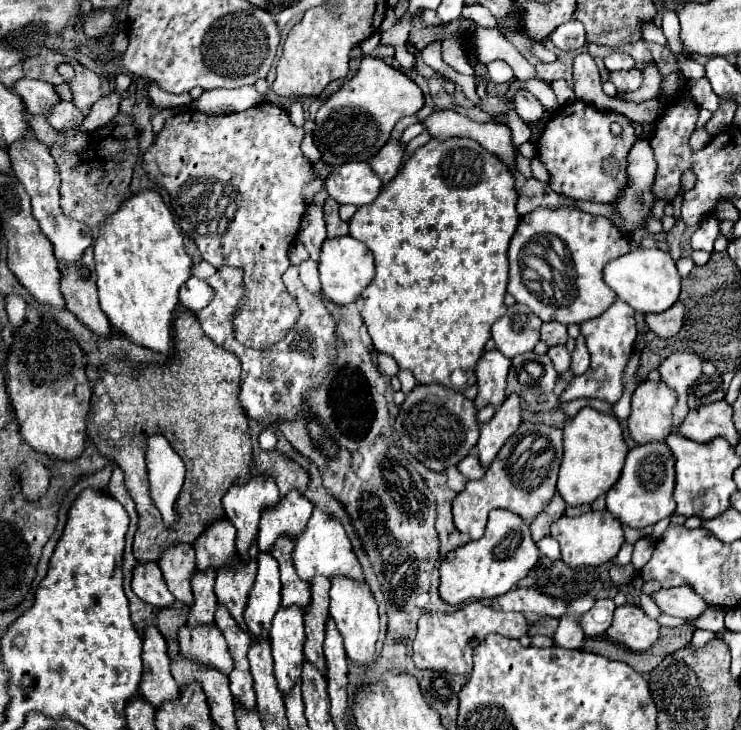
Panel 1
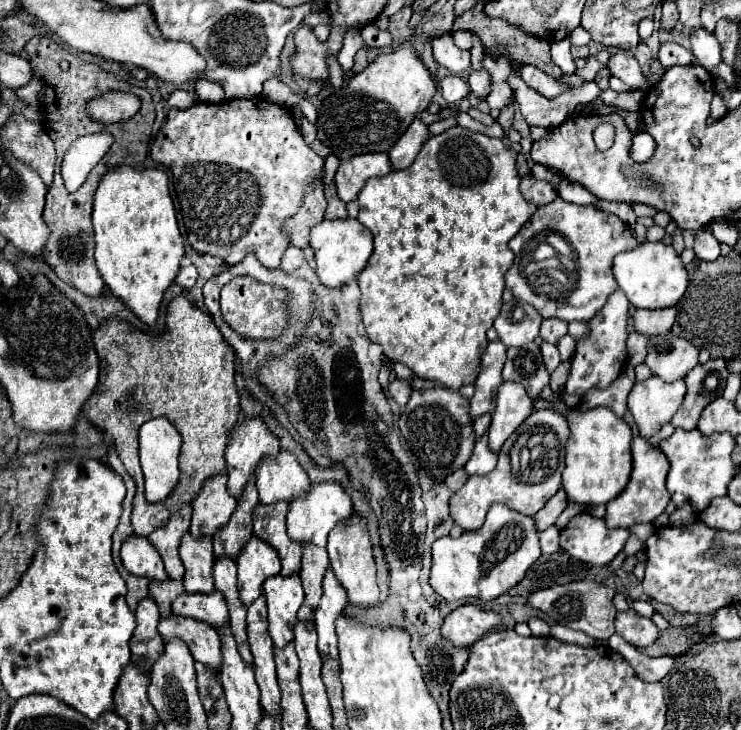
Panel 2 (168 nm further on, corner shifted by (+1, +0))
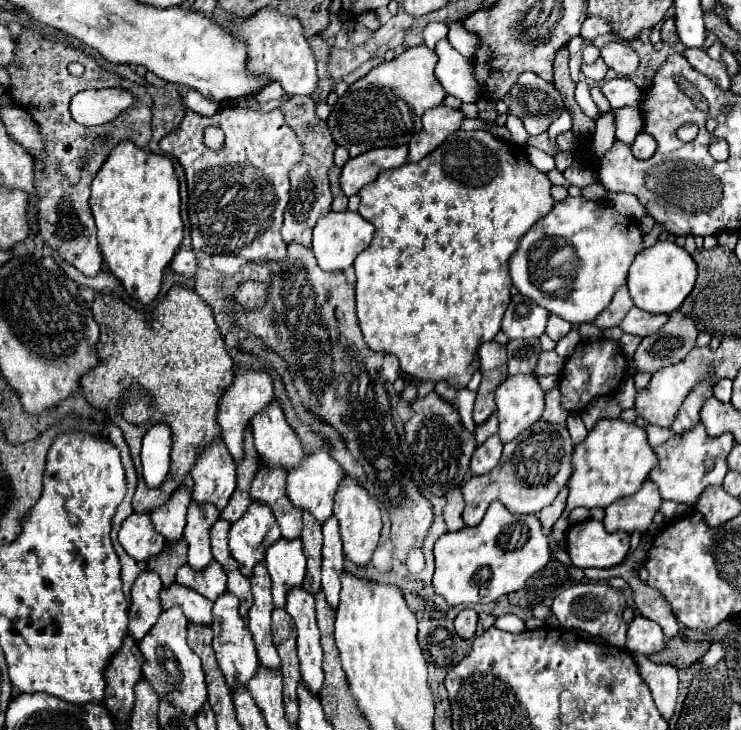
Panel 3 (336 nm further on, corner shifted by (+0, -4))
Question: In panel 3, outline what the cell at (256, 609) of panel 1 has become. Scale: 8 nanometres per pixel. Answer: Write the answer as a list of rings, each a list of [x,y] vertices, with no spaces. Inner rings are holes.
[[[252,502],[244,518],[230,526],[228,540],[230,554],[238,562],[240,572],[250,578],[254,568],[264,562],[264,550],[280,540],[280,528],[268,506]]]

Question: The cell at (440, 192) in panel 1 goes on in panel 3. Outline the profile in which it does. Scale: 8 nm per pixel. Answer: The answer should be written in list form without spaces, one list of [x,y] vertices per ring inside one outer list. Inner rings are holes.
[[[472,130],[472,132],[454,132],[450,134],[432,154],[428,154],[426,158],[422,158],[418,164],[404,164],[396,170],[386,170],[380,172],[378,178],[374,182],[370,182],[368,186],[364,186],[360,190],[360,210],[358,214],[362,218],[366,218],[368,222],[374,224],[376,232],[372,238],[372,244],[368,246],[368,250],[364,250],[356,260],[354,260],[354,270],[356,270],[356,318],[364,336],[364,342],[372,348],[372,350],[382,350],[386,354],[394,354],[400,360],[400,368],[402,372],[410,374],[412,378],[420,378],[420,380],[444,380],[448,382],[452,388],[466,388],[466,384],[470,382],[472,374],[480,368],[478,364],[478,348],[492,340],[496,336],[496,332],[500,330],[500,320],[504,316],[504,310],[510,302],[510,276],[508,276],[508,262],[512,258],[512,254],[518,250],[520,238],[532,228],[532,224],[536,224],[542,216],[548,214],[548,210],[552,210],[554,200],[550,196],[550,180],[546,178],[546,174],[538,172],[526,158],[522,146],[518,144],[510,144],[510,142],[502,142],[494,136],[490,136],[484,130]]]

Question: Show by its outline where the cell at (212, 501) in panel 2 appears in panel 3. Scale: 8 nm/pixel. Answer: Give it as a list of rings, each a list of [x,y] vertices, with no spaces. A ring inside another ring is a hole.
[[[216,440],[200,454],[192,478],[192,498],[198,504],[214,504],[222,512],[236,490],[236,464],[222,440]]]

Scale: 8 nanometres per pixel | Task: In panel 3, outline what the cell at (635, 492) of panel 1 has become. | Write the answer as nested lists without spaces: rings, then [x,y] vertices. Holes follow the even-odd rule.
[[[646,480],[636,494],[620,498],[606,508],[604,528],[608,532],[624,530],[628,534],[632,532],[648,534],[652,518],[658,512],[660,504],[662,498],[660,492],[656,490],[656,484],[652,480]]]

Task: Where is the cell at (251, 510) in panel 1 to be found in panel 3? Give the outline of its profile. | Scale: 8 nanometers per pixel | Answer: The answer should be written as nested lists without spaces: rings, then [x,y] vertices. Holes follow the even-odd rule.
[[[236,370],[234,384],[226,390],[218,406],[218,424],[222,428],[222,438],[234,460],[240,460],[244,456],[244,434],[250,428],[252,418],[266,410],[272,400],[272,380],[264,370]]]

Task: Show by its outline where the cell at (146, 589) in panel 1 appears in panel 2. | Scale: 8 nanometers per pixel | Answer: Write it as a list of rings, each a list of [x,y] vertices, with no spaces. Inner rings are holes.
[[[137,534],[127,536],[121,546],[121,560],[131,574],[145,576],[149,580],[167,578],[159,552],[155,550],[155,546],[151,546],[149,538],[145,536],[137,536]]]

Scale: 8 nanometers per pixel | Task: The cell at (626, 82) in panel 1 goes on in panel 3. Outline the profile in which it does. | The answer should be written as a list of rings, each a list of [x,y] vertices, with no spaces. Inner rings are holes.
[[[610,42],[602,48],[602,58],[606,62],[608,68],[612,68],[618,76],[622,78],[628,78],[636,72],[638,68],[638,56],[636,52],[626,46],[626,44],[620,44],[620,42]]]

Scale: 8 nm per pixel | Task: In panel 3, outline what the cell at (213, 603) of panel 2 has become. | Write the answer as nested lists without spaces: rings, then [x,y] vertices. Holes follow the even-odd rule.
[[[212,560],[212,564],[204,572],[192,572],[190,566],[182,566],[176,574],[176,582],[204,594],[204,598],[212,602],[216,602],[216,598],[220,598],[220,594],[224,594],[226,590],[226,574],[216,560]]]

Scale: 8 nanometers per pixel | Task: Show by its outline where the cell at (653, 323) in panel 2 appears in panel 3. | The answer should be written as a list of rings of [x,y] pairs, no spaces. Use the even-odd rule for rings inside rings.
[[[632,306],[628,310],[628,314],[624,316],[624,320],[620,322],[620,328],[628,334],[636,334],[636,336],[648,336],[648,334],[654,334],[656,330],[660,330],[660,326],[664,326],[668,322],[670,316],[666,314],[650,314],[650,312],[644,312],[636,306]]]

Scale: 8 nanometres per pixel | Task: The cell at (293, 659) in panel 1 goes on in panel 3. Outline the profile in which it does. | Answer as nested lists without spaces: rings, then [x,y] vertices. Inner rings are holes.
[[[280,538],[276,544],[272,544],[266,550],[264,564],[272,578],[274,606],[284,608],[288,590],[302,586],[302,582],[304,582],[306,558],[302,554],[302,542],[300,540],[288,542],[288,540]]]

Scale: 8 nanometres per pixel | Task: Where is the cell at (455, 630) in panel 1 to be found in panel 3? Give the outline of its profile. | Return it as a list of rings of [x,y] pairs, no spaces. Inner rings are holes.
[[[466,608],[466,610],[462,610],[458,616],[456,616],[456,634],[460,636],[460,638],[472,638],[474,636],[474,632],[476,632],[476,612],[474,610],[470,610],[470,608]]]

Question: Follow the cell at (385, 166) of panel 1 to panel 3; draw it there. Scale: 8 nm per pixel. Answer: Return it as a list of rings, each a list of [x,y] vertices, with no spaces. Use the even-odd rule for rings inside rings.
[[[436,106],[430,108],[422,116],[422,132],[412,136],[412,142],[408,144],[408,162],[420,162],[426,154],[430,154],[436,146],[440,146],[448,134],[456,132],[462,124],[464,116],[460,110]]]

